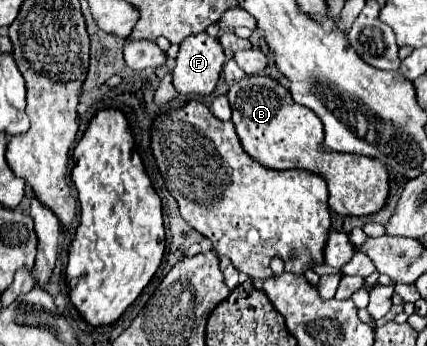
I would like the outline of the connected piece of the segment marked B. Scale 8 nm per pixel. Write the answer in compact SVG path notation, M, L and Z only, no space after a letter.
M246 76L228 90L232 122L244 150L262 166L272 170L302 168L322 176L328 184L328 206L344 216L372 216L380 212L388 198L388 170L384 164L350 154L334 152L324 146L320 118L308 108L296 104L290 92L268 76Z

